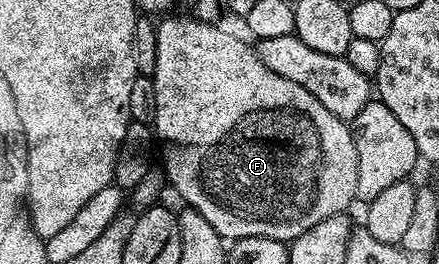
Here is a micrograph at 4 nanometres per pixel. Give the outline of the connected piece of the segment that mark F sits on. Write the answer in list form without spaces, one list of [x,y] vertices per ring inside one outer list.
[[[163,16],[158,19],[155,26],[155,39],[157,40],[157,64],[155,65],[155,91],[157,92],[157,108],[155,109],[155,120],[153,123],[154,137],[161,143],[163,141],[163,167],[162,173],[165,175],[166,181],[184,198],[186,205],[192,210],[196,210],[201,216],[205,216],[205,220],[209,220],[209,224],[213,224],[213,228],[217,228],[217,232],[225,240],[234,240],[236,238],[248,238],[249,236],[265,236],[272,238],[278,242],[290,243],[292,238],[301,236],[301,232],[305,232],[309,228],[313,228],[313,224],[321,224],[321,220],[325,220],[334,214],[344,213],[350,202],[356,201],[355,193],[357,192],[357,148],[355,141],[351,135],[351,127],[348,123],[343,122],[337,116],[333,116],[333,112],[329,112],[329,108],[325,108],[325,104],[321,104],[321,100],[317,100],[317,96],[313,96],[309,92],[305,92],[305,88],[301,88],[301,84],[293,84],[293,80],[285,80],[285,76],[277,76],[277,72],[272,72],[269,68],[265,68],[265,64],[261,64],[258,49],[246,37],[238,38],[235,34],[230,34],[227,30],[222,30],[222,25],[213,22],[201,22],[194,16],[188,18],[167,18],[171,16]]]

